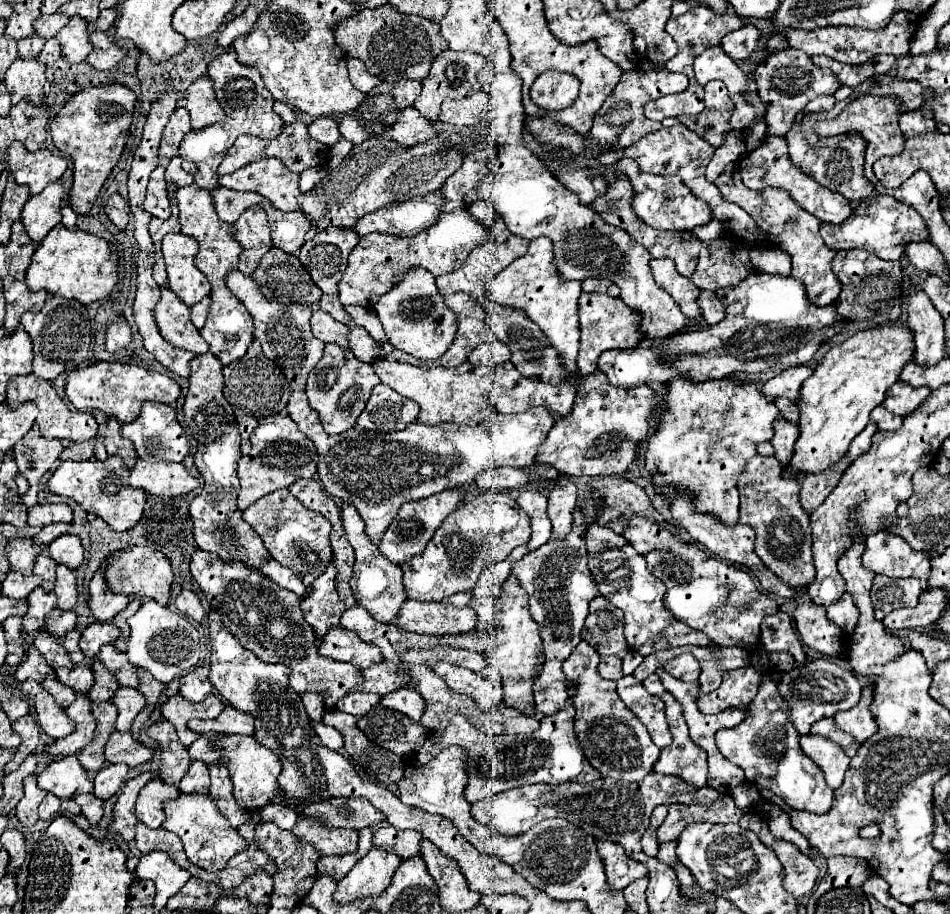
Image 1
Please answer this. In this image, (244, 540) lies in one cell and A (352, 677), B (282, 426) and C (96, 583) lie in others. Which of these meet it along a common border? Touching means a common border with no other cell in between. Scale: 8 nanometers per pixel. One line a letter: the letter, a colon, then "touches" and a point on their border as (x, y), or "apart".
A: touches (228, 561)
B: touches (239, 484)
C: apart

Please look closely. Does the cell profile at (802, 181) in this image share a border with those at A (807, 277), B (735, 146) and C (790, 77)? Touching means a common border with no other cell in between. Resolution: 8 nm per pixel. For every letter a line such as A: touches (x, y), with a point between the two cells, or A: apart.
A: touches (789, 197)
B: touches (741, 156)
C: touches (776, 135)

